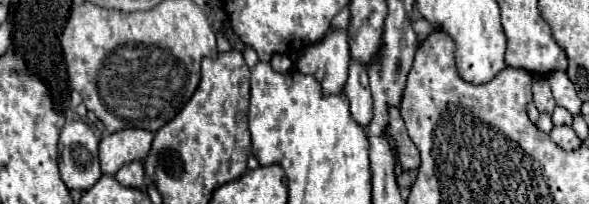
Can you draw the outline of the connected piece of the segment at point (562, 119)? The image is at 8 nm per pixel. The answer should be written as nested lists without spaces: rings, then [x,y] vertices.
[[[555,107],[555,111],[553,111],[553,123],[555,125],[571,125],[573,123],[573,115],[569,115],[569,111],[565,111],[563,107]]]

